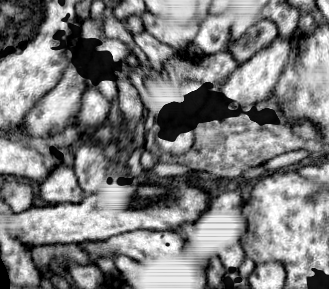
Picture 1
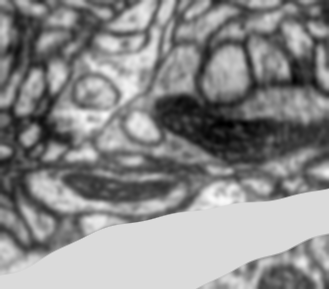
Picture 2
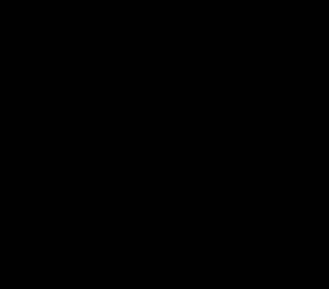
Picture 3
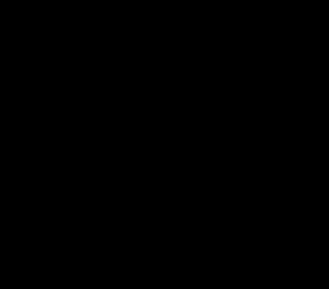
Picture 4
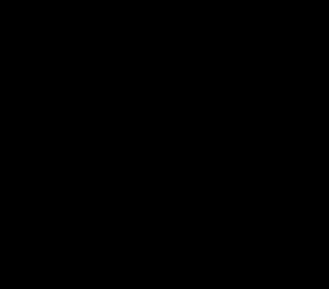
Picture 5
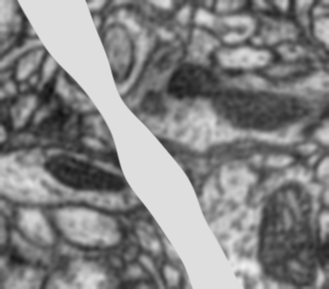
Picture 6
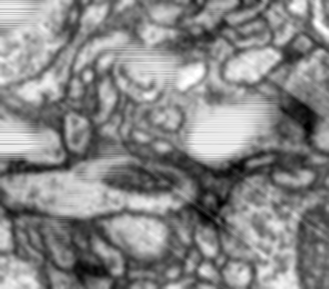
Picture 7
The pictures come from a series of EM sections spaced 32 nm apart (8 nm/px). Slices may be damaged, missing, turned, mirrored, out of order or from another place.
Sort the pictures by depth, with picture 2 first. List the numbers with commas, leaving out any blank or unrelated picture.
2, 6, 7, 1

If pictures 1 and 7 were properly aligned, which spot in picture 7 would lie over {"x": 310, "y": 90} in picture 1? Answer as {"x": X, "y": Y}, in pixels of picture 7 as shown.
{"x": 296, "y": 85}

